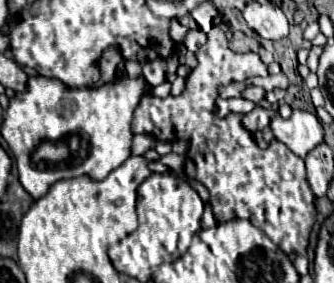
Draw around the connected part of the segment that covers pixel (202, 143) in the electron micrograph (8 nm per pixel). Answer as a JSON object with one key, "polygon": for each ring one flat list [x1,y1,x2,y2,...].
{"polygon":[[217,17,213,20,212,29,206,34,207,44,197,54,199,64,187,76,185,90,179,96,157,98,145,94,141,98,141,104,133,112,133,134,149,134,157,140,173,142,175,130,179,140,189,142,183,172,187,178,207,186,217,222,245,218,265,232,285,254,303,254,317,220,315,194,309,188,303,158,289,152,289,148,275,138,267,148,259,148,253,134,241,124,241,114,229,114,225,118,215,114,219,86,249,76,267,76,267,66,257,54,237,54,227,46,220,22]]}

